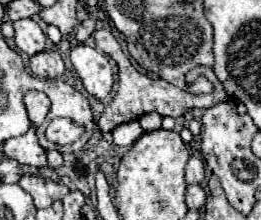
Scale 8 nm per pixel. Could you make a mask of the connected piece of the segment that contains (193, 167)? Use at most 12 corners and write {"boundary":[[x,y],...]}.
{"boundary":[[191,156],[187,162],[187,184],[201,184],[205,166]]}

